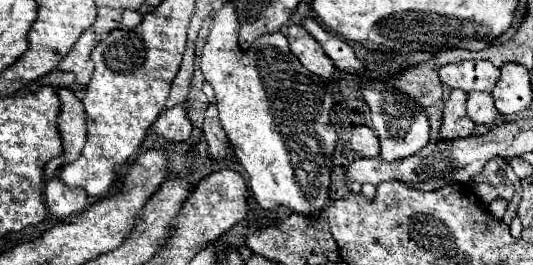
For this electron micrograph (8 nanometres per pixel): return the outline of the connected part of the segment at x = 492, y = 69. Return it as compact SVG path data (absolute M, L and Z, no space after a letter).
M460 61L440 69L440 81L452 89L492 91L500 79L500 69L488 61Z

